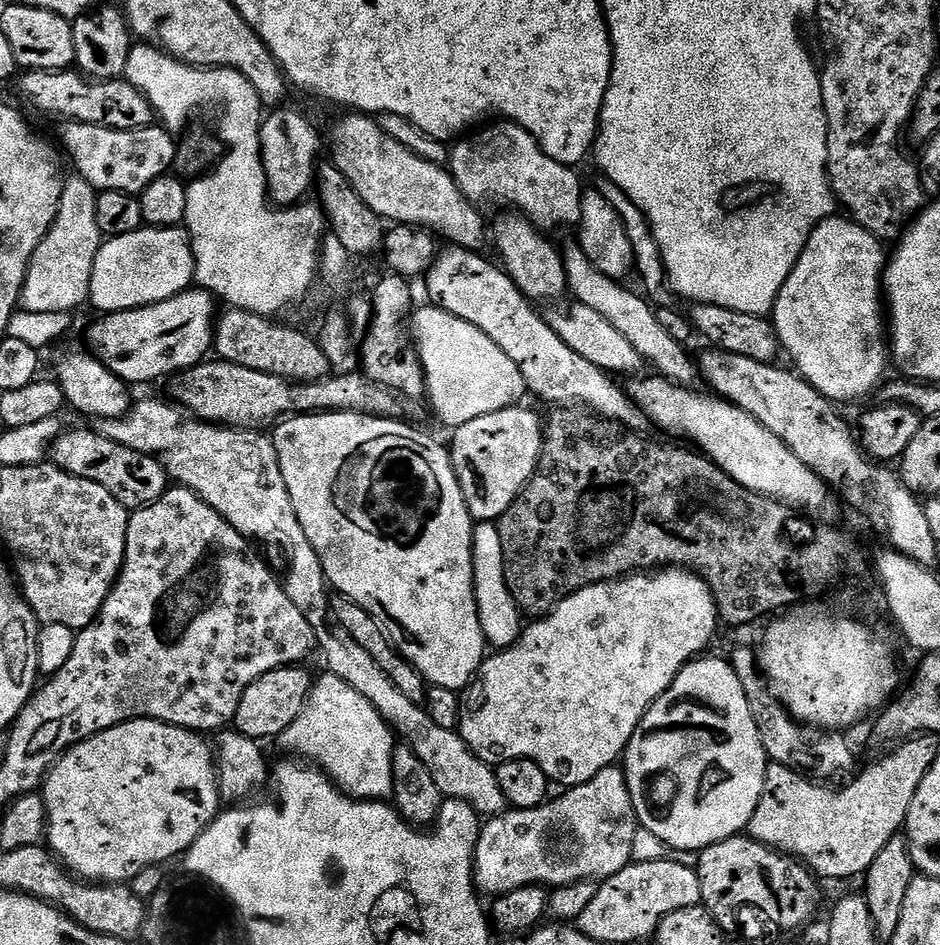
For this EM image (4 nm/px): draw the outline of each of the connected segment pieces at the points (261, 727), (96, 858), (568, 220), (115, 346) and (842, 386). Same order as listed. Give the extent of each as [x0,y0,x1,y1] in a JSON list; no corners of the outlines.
[[234,666,313,742],[42,720,222,884],[446,118,585,230],[87,286,218,386],[770,214,890,402]]

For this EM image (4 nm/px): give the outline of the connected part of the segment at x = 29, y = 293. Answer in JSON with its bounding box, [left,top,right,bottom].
[19,174,102,314]

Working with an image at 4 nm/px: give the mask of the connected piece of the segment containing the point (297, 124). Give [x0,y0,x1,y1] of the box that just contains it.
[260,106,320,206]

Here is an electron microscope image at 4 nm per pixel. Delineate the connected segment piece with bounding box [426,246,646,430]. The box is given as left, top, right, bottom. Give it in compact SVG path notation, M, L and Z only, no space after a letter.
M455 246L441 247L426 273L428 296L432 299L429 301L435 307L462 318L462 322L470 322L470 326L478 326L478 330L482 330L482 334L486 334L486 338L490 338L490 342L494 342L494 346L498 346L498 350L502 350L502 354L506 354L506 358L510 358L510 362L518 366L524 379L525 389L531 395L533 392L538 399L549 400L552 406L579 406L581 409L591 410L595 415L609 422L622 424L629 430L643 429L646 417L636 407L636 403L632 401L627 391L623 387L619 388L612 381L615 379L598 366L594 366L594 362L586 362L582 354L574 354L574 350L570 350L570 346L566 346L566 342L558 338L556 331L548 325L547 319L541 313L539 316L532 309L535 308L533 301L522 294L520 287L508 277L503 267L493 264L480 252L471 252Z

